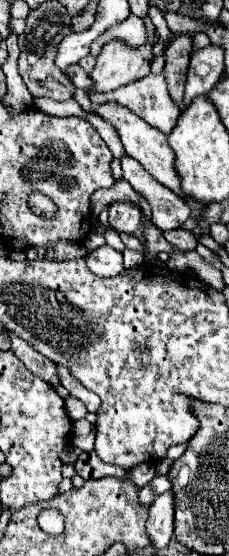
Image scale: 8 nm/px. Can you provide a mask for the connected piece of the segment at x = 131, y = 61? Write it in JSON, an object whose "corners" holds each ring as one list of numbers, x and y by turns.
{"corners":[[145,18,149,42,143,48,127,48,123,42,113,40,103,46,95,68,91,70,93,88,89,92,111,92,123,84,131,84,131,80,141,80,149,74,151,66,151,38,155,26,149,18]]}

